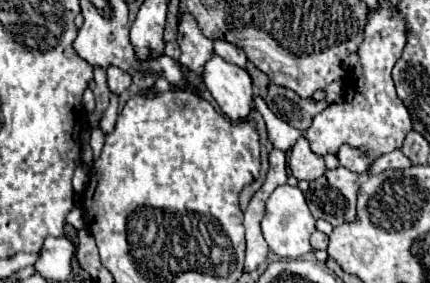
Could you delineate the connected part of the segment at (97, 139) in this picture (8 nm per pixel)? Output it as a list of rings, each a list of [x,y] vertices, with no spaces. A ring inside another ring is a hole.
[[[94,127],[92,129],[92,139],[90,139],[90,147],[92,147],[92,153],[94,153],[94,159],[92,161],[96,161],[100,157],[102,145],[104,145],[104,133],[100,131],[100,127]]]

